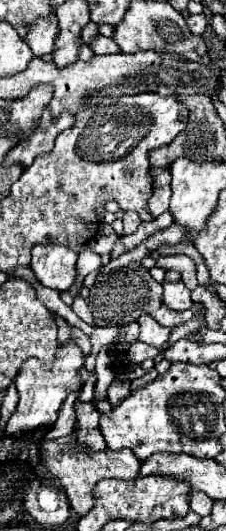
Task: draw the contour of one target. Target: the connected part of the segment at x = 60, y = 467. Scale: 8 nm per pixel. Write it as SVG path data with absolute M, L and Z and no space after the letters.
M71 435L59 437L53 441L43 441L41 443L41 461L45 469L59 479L61 487L65 489L71 507L75 513L85 515L91 509L93 503L93 487L105 479L105 477L117 477L117 479L137 479L139 477L139 459L135 459L133 451L127 449L105 449L105 451L87 451L85 443L79 443Z

